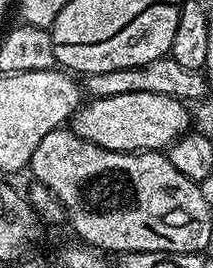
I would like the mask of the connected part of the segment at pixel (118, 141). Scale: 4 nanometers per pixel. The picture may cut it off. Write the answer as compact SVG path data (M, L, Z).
M120 93L116 97L91 98L74 112L72 130L84 141L109 151L165 152L191 130L190 111L186 107L189 106L183 100L160 93Z

